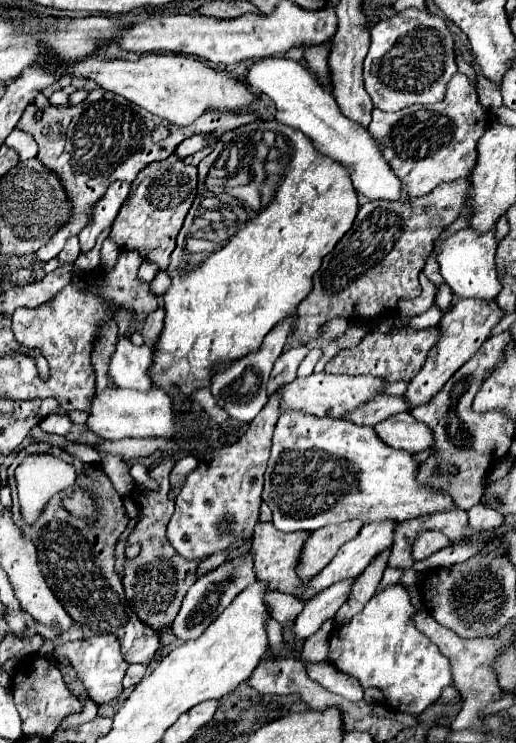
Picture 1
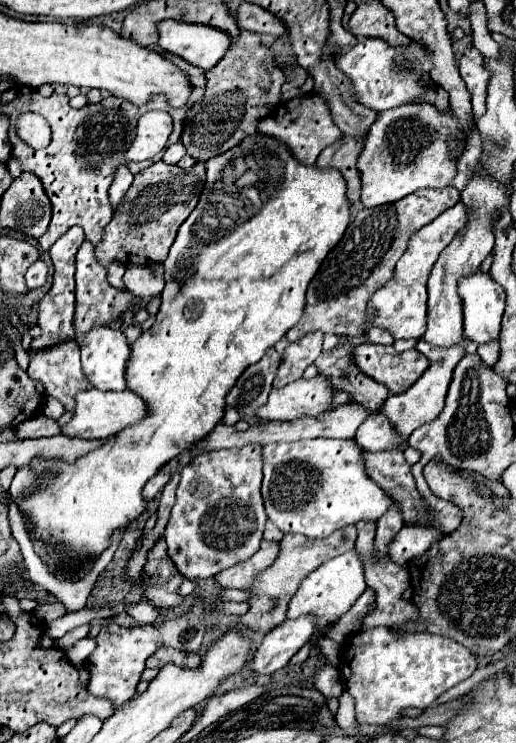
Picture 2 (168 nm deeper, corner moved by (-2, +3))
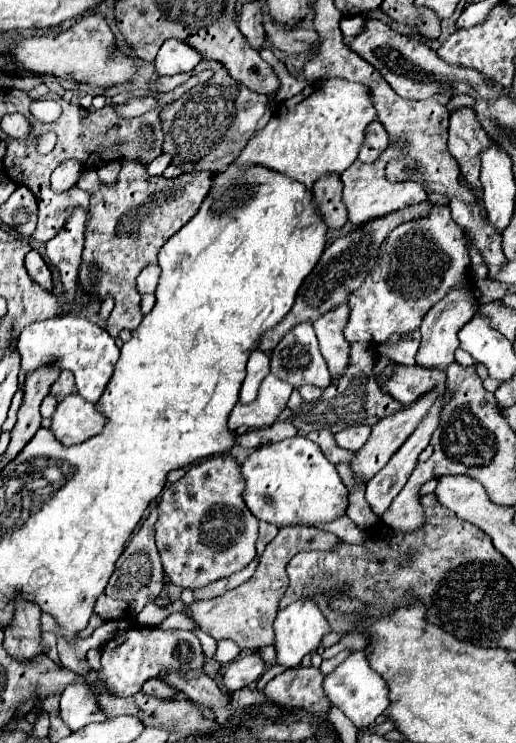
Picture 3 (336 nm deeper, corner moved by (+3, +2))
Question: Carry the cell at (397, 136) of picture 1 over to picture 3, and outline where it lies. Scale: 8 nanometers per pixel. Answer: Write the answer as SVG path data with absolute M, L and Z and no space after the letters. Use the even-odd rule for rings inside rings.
M390 144L388 150L374 162L374 164L364 164L360 160L356 160L346 172L340 174L340 180L342 180L342 202L348 210L348 222L358 226L358 224L364 224L368 220L374 220L374 218L382 218L390 212L396 212L396 210L402 210L406 206L412 206L412 204L420 204L426 200L426 190L422 188L420 182L396 182L396 184L390 184L384 176L384 168L388 164L390 158L398 156L400 154L400 148L398 144Z

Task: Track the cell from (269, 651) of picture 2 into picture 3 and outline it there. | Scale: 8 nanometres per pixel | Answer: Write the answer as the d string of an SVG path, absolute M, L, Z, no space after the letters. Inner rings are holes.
M256 652L256 654L246 654L242 658L236 658L224 672L222 680L228 692L236 692L246 686L252 686L262 676L262 672L264 672L264 660Z

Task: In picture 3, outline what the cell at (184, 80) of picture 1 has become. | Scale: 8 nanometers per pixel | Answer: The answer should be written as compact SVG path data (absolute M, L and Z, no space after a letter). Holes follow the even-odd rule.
M102 14L82 16L56 38L48 38L48 36L26 38L12 48L12 58L18 60L20 66L36 74L54 74L62 78L72 78L74 82L94 84L104 88L130 82L130 78L136 72L134 60L122 54L120 50L116 50L114 36Z

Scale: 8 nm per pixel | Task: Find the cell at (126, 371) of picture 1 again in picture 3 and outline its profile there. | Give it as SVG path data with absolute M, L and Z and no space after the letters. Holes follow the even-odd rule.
M56 316L42 322L26 326L18 340L18 350L22 356L22 374L30 374L42 366L58 366L60 370L70 370L76 378L76 388L80 396L88 402L98 402L108 380L112 378L114 364L120 350L114 338L94 322L82 316Z

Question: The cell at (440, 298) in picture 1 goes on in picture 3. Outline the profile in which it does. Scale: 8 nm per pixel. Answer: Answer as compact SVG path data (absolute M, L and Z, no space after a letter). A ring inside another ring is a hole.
M466 284L458 286L444 300L440 300L438 306L434 306L426 314L426 318L424 318L422 326L420 326L422 340L420 340L420 350L416 354L416 364L422 366L422 368L440 368L440 370L450 366L450 362L454 362L454 350L460 346L458 330L466 322L470 322L470 318L478 312L478 306L480 306L478 300L468 296L468 286Z

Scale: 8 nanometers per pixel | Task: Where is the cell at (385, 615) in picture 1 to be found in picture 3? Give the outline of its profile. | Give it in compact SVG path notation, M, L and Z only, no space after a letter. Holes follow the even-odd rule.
M364 650L352 652L332 674L324 678L324 690L330 698L330 702L340 708L352 722L354 726L370 726L374 720L388 708L388 686L382 680L378 672L374 672L368 666L368 658Z

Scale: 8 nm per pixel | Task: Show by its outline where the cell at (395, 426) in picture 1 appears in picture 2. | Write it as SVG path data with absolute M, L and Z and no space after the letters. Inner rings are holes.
M383 413L371 415L355 435L355 441L363 445L365 451L391 451L405 445L403 437L399 437L397 429L393 429L391 421Z

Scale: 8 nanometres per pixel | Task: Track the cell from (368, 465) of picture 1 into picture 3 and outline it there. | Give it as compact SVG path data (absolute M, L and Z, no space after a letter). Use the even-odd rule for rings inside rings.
M304 436L288 438L264 448L254 450L240 466L240 474L246 482L244 502L248 510L264 522L276 526L288 524L316 524L330 522L346 514L348 490L342 484L336 468L320 448Z

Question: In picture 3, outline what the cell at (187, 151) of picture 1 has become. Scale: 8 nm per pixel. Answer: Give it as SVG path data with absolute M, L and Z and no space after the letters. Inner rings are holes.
M160 154L152 162L146 162L144 166L150 176L160 176L168 168L168 164L170 164L170 154Z

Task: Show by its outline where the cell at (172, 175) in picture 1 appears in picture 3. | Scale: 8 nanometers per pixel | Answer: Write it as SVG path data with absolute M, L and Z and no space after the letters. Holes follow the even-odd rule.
M124 158L120 164L122 170L114 186L104 186L96 169L85 170L76 182L78 188L90 194L78 282L80 288L96 300L104 300L106 296L114 298L114 310L106 322L106 330L112 338L118 338L122 330L138 328L142 322L144 314L140 307L141 295L136 288L136 276L144 266L154 264L158 250L166 244L166 240L194 218L210 192L212 178L218 174L212 170L190 172L180 174L174 180L166 180L162 176L148 176L140 162Z

